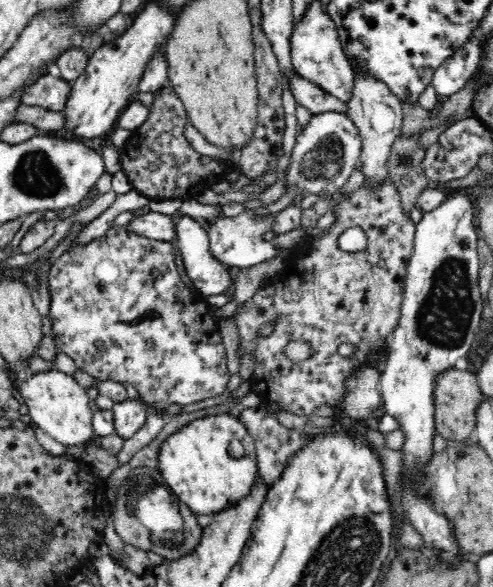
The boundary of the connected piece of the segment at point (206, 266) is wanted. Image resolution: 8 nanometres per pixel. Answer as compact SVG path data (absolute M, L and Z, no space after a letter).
M181 216L176 222L176 239L179 252L182 253L182 259L184 259L186 273L194 281L198 292L205 297L223 294L228 286L231 286L230 270L216 262L210 254L207 226L189 216Z

